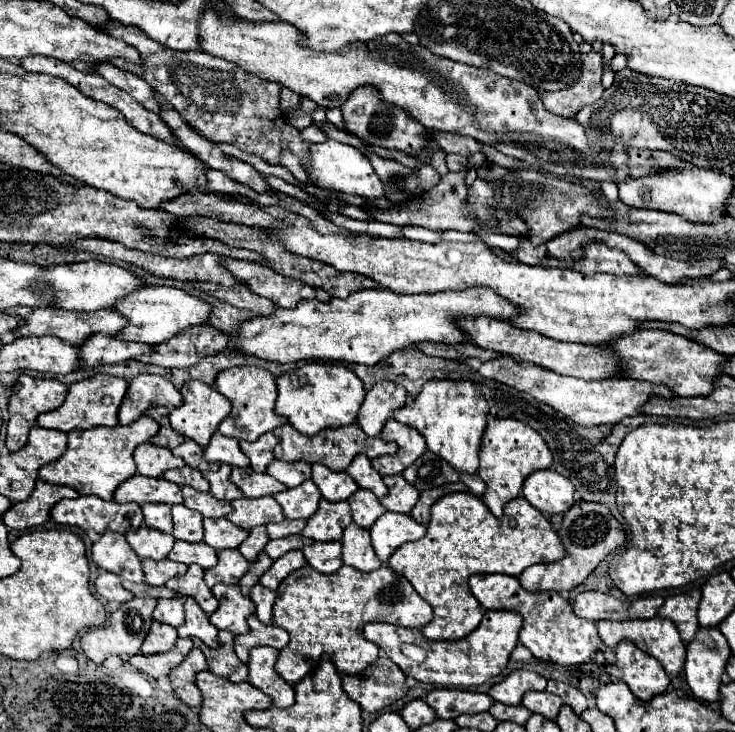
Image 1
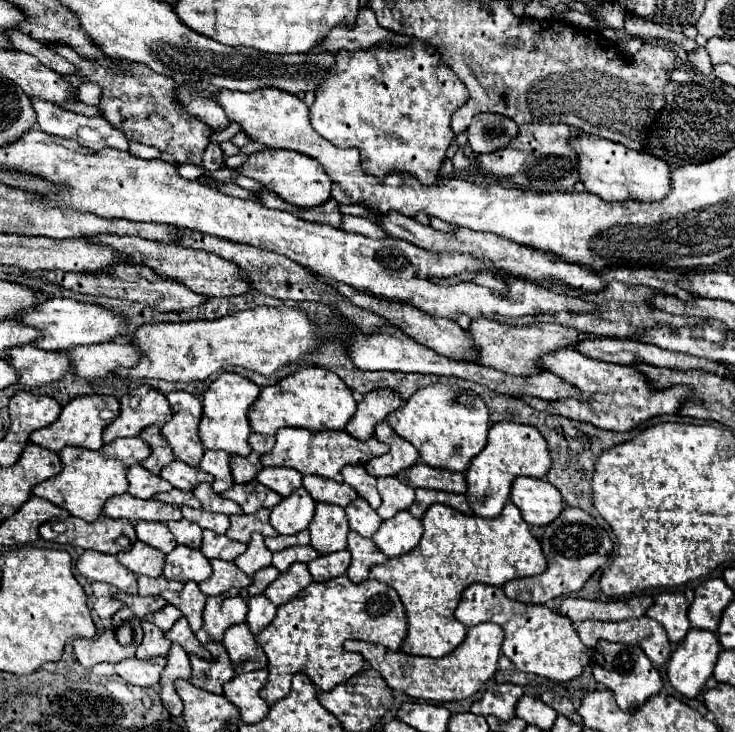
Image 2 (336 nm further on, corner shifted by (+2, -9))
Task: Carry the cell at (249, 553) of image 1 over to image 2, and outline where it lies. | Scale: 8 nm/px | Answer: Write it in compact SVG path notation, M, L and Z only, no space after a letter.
M255 534L251 536L251 542L247 546L247 550L235 558L235 564L247 574L253 576L257 570L265 568L271 564L271 552L265 548L263 544L263 536Z

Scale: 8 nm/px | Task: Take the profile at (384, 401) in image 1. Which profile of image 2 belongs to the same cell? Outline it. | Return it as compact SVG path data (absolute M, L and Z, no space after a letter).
M379 388L365 394L357 404L355 416L349 420L345 430L357 440L369 440L373 436L375 424L383 422L387 414L395 412L401 406L401 396L391 388Z

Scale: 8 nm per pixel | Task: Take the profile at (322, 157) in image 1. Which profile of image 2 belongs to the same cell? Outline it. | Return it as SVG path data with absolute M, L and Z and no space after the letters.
M265 150L265 152L255 152L249 156L249 160L239 166L239 172L247 178L259 180L267 190L277 192L283 196L283 200L299 206L299 208L315 208L323 204L327 198L331 198L331 178L319 166L317 160L303 156L299 152L291 150Z

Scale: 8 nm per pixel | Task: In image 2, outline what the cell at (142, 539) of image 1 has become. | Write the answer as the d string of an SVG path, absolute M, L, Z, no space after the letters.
M135 542L131 546L131 550L125 550L125 552L119 552L117 554L117 560L129 568L133 574L145 574L145 576L159 576L161 570L163 570L163 564L165 564L165 554L149 544L143 544L143 542Z

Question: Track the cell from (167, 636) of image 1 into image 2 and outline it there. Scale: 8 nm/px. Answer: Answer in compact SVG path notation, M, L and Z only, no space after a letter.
M143 622L143 632L145 638L137 648L137 658L147 660L147 658L155 658L155 656L167 656L171 642L165 638L165 634L153 624L153 622Z

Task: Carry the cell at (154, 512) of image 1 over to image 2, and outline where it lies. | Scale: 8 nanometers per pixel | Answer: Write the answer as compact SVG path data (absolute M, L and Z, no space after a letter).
M145 520L135 522L135 532L141 542L155 546L165 554L169 554L177 546L175 536L171 536L171 530L163 522L145 522Z

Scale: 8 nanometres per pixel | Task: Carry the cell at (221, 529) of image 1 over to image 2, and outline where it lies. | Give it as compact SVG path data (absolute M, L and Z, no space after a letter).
M203 530L203 544L201 544L201 552L213 560L213 558L221 558L221 560L229 560L233 562L239 554L243 554L247 548L247 544L235 542L231 538L227 538L225 534L215 534L211 530Z

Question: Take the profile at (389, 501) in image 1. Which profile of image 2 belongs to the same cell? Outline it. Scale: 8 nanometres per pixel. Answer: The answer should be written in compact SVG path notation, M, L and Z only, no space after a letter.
M391 476L379 478L377 480L377 490L383 498L381 506L377 508L377 514L383 520L393 518L401 510L409 510L409 506L415 500L415 490L407 484L401 484L397 478L391 478Z

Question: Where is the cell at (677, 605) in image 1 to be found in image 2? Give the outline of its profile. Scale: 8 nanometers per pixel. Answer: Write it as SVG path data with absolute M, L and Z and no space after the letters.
M663 592L655 598L655 604L647 610L647 616L663 624L669 640L677 644L689 632L687 608L689 608L689 600L683 592Z

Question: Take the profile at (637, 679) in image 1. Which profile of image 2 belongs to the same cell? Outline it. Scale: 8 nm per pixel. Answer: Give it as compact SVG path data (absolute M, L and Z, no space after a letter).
M599 642L597 644L597 654L601 656L593 664L593 676L597 682L605 684L613 694L621 710L625 712L635 712L639 710L651 696L659 694L663 688L661 676L651 664L651 660L643 654L639 646L627 646L627 644L613 644L613 642Z

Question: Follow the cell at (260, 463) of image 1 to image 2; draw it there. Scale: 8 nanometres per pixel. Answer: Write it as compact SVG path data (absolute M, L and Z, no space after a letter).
M251 452L249 456L231 456L231 472L233 480L237 484L245 484L255 480L255 476L263 470L263 464L259 462L259 454Z

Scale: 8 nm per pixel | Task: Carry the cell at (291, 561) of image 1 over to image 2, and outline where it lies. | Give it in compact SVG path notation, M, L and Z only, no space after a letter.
M295 562L287 572L279 574L279 578L269 584L269 588L265 590L265 596L271 602L275 602L275 606L281 606L287 600L295 598L311 582L313 582L313 578L311 578L311 574L307 570L307 564Z

